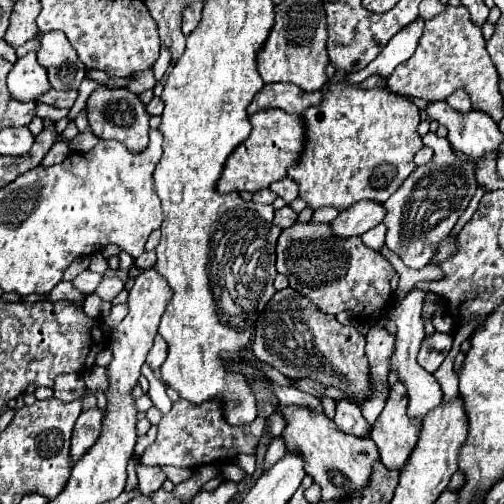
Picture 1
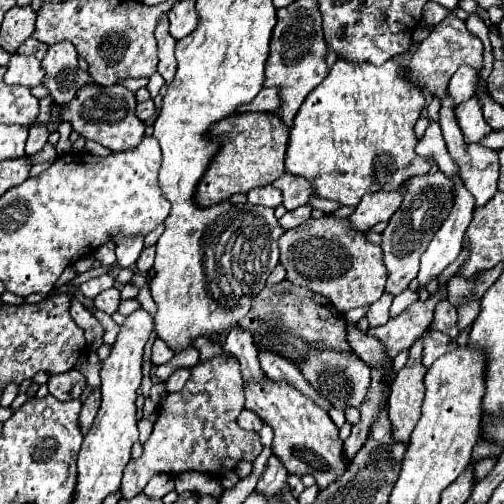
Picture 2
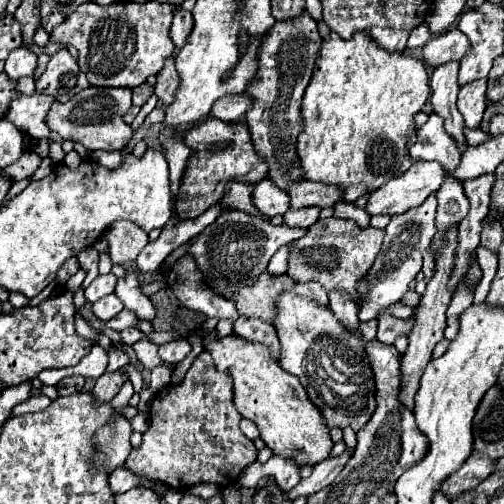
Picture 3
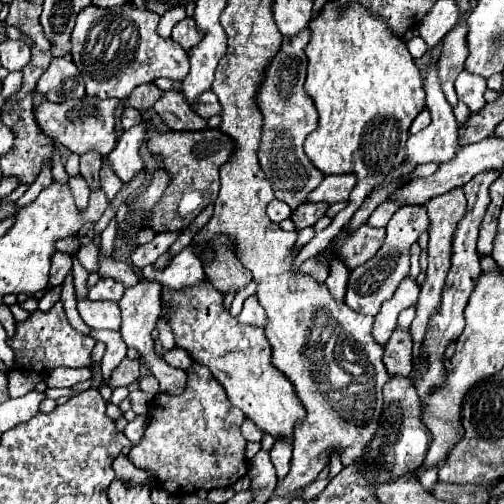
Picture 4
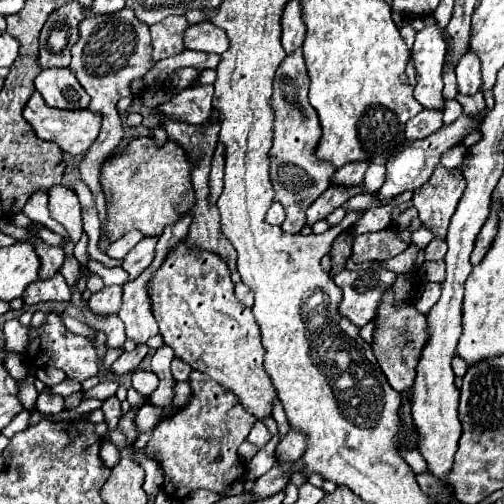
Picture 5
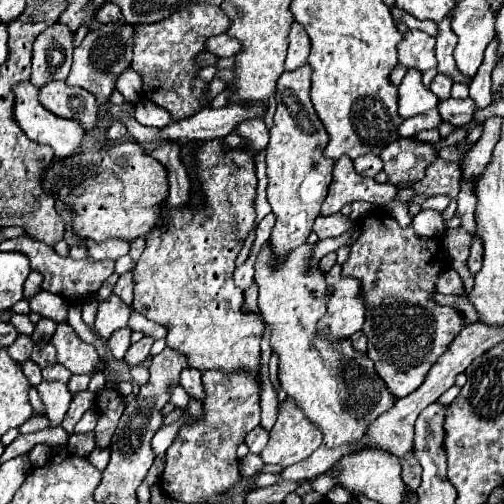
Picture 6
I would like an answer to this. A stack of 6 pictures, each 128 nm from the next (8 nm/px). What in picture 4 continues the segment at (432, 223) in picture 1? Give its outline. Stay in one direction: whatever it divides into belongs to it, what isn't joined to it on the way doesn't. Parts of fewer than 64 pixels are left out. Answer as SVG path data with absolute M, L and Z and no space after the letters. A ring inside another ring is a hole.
M404 206L400 208L392 220L386 226L386 240L378 254L368 260L366 264L354 268L350 272L348 280L348 290L346 290L346 304L360 312L360 314L370 314L376 316L380 312L382 302L390 300L400 286L400 282L408 276L410 272L410 248L416 244L422 236L422 232L428 232L428 212L424 206Z

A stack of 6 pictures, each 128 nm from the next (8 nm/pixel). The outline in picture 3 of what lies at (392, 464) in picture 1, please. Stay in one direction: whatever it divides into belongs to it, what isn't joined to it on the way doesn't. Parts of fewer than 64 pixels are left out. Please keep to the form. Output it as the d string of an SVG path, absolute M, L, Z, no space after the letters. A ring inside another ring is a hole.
M456 228L450 230L448 234L448 246L442 250L442 254L436 258L436 274L434 278L428 282L426 286L426 292L420 300L420 312L416 316L416 324L408 336L410 344L408 344L408 350L406 354L402 356L402 362L400 362L400 404L410 408L412 410L412 400L414 400L414 394L418 392L418 382L420 382L420 376L426 368L426 364L432 360L432 350L436 346L436 342L442 340L444 336L444 328L446 328L446 308L450 304L450 298L452 294L446 290L446 280L448 280L448 274L454 266L454 248L456 248Z

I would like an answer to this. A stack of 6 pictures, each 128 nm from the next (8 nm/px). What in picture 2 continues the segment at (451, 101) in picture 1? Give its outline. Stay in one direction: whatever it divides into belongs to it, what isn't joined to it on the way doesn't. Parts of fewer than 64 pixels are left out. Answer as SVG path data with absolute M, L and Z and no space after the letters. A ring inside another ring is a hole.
M460 66L448 86L454 104L462 104L464 100L470 100L474 96L474 86L476 86L476 70L472 70L470 66Z

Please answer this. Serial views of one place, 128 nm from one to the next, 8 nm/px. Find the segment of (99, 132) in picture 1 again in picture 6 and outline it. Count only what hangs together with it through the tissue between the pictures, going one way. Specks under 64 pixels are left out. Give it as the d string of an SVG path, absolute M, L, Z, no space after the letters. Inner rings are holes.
M18 84L16 88L12 88L12 92L16 94L16 104L14 104L14 118L18 122L18 126L24 130L24 134L38 142L38 144L46 144L54 150L56 158L68 158L74 152L78 152L86 132L84 126L80 126L78 120L64 120L60 116L52 116L52 112L48 112L40 102L38 102L38 88L34 84Z

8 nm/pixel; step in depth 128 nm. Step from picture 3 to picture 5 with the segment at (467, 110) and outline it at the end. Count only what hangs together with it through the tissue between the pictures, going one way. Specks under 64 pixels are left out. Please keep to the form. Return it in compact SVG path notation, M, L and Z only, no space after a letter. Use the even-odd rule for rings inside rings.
M468 52L456 66L456 80L460 94L478 94L482 88L480 76L480 60L474 52Z

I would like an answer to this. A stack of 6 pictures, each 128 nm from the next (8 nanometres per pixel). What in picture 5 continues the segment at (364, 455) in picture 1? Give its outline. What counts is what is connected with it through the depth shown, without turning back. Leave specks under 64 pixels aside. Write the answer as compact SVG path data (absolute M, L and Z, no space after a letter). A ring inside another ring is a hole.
M180 242L150 280L148 292L164 344L194 370L208 374L230 390L258 420L266 420L272 414L276 388L272 388L272 380L262 366L264 346L260 328L252 310L236 300L226 262L216 254L198 252Z

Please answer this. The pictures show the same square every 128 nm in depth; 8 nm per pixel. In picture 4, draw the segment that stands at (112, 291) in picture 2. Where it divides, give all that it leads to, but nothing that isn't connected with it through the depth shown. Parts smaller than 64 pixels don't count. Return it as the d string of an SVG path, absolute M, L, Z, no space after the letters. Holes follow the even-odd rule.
M84 300L78 302L78 312L90 328L108 328L108 330L120 328L120 306L114 300L104 302Z

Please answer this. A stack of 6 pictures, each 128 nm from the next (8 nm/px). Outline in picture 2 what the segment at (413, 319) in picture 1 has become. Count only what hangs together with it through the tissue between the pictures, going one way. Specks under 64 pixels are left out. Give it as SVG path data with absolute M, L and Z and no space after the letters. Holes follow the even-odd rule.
M458 184L454 196L454 208L450 216L444 220L444 224L428 244L426 252L422 254L420 272L418 272L418 290L416 290L418 300L420 300L420 292L426 290L426 284L438 278L442 270L458 258L462 250L464 232L472 220L472 212L474 212L472 194L462 184Z

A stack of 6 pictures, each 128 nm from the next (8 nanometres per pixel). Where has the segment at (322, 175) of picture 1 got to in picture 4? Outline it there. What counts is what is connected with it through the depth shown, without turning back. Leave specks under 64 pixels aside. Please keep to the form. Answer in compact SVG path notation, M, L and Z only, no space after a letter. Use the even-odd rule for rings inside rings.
M328 2L310 22L310 30L312 38L306 46L310 66L304 88L318 110L318 126L306 136L306 156L324 176L354 174L358 180L364 180L368 176L390 174L404 162L404 144L410 136L410 124L424 108L420 68L406 50L406 44L398 40L382 20L360 8L360 4L350 4L346 10L336 10L336 4Z

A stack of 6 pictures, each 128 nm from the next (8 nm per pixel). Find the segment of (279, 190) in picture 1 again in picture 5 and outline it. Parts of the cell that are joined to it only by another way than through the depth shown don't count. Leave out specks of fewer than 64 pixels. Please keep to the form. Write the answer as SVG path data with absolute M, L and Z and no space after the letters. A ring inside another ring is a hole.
M346 164L344 168L336 170L336 176L332 176L330 186L344 186L344 188L360 186L364 180L366 168L368 168L368 164Z

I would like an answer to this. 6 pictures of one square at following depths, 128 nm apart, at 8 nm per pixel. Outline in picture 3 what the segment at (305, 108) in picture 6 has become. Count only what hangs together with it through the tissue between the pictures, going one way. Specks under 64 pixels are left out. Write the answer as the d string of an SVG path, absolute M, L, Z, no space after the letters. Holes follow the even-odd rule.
M304 10L296 20L276 22L264 36L258 54L260 68L252 88L248 88L248 94L254 98L254 106L246 112L246 122L250 126L254 148L268 162L268 178L272 178L274 184L282 190L286 190L288 182L302 180L302 168L296 156L296 136L302 128L300 106L304 90L314 74L320 46L322 36L318 32L316 20L308 14L308 10Z

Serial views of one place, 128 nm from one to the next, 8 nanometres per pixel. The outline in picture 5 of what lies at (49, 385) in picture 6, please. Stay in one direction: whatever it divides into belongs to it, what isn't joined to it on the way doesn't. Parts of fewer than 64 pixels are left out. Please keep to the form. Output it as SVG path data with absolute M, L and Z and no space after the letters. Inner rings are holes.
M48 390L40 392L38 396L38 402L36 402L36 410L46 414L46 416L54 416L54 414L60 414L64 410L64 398L62 396L56 396L56 394L50 394Z

